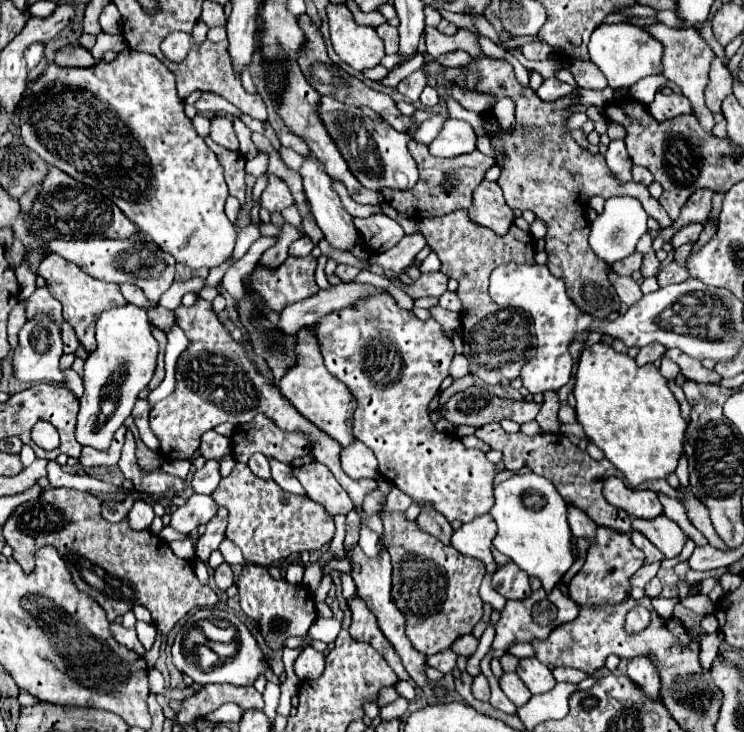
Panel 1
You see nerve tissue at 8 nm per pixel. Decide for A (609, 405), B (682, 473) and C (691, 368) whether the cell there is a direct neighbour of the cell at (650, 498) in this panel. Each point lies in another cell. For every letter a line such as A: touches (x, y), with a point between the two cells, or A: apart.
A: touches (629, 484)
B: apart
C: apart

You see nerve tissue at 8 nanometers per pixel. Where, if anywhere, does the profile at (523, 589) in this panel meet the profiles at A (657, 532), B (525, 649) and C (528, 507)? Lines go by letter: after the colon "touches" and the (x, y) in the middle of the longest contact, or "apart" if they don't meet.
A: apart
B: apart
C: touches (520, 568)

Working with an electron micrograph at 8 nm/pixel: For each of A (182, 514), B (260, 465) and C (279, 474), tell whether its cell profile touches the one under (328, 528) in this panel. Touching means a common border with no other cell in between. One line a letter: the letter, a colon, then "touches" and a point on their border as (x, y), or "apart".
A: touches (214, 500)
B: touches (256, 474)
C: touches (285, 490)

